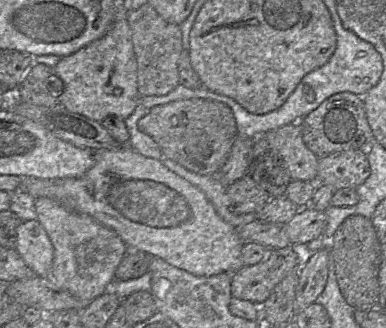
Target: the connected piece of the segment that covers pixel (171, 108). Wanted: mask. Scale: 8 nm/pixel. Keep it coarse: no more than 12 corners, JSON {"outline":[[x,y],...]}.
{"outline":[[209,99],[155,106],[138,128],[163,158],[219,171],[237,140],[230,107]]}

